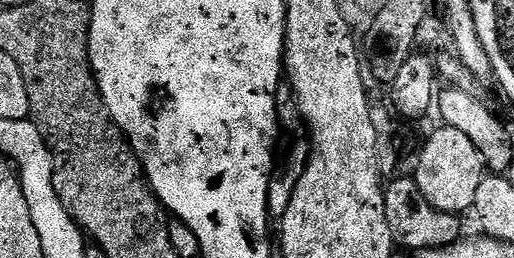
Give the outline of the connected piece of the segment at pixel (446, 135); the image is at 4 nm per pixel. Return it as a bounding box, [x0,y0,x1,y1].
[415,126,486,214]

